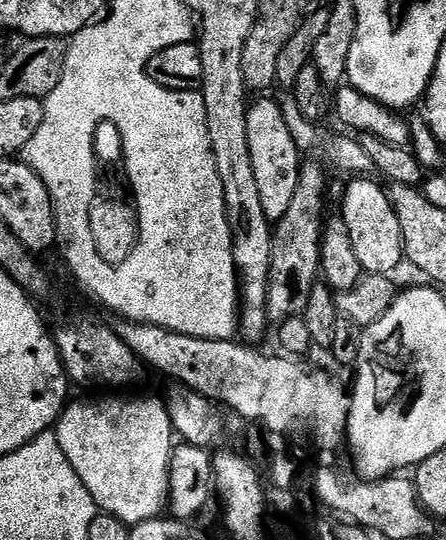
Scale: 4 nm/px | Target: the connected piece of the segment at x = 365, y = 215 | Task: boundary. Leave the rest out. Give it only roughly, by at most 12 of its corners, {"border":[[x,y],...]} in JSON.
{"border":[[353,179],[340,220],[366,274],[403,261],[384,188]]}

